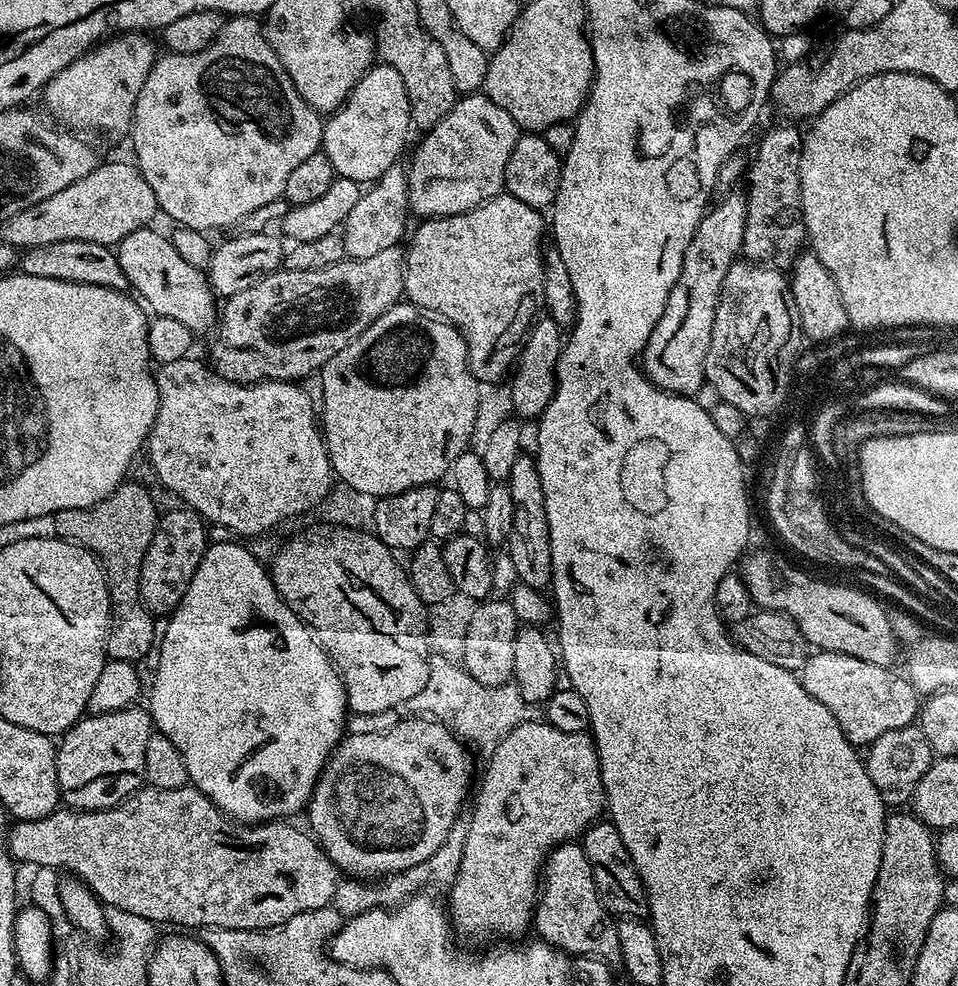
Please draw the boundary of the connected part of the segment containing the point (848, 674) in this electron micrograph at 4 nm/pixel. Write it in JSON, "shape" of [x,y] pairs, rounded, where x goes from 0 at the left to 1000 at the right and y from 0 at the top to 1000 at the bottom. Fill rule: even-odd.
{"shape":[[[852,659],[842,666],[833,685],[841,704],[854,708],[854,712],[871,724],[885,752],[890,757],[905,757],[921,748],[925,740],[947,738],[957,729],[958,703],[936,682],[931,677],[912,675],[912,671],[900,671],[900,667],[887,663]]]}

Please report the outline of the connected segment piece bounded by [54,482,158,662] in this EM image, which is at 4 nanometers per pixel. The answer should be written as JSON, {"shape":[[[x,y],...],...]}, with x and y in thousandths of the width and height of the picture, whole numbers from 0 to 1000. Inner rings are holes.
{"shape":[[[130,489],[123,494],[111,505],[106,505],[106,509],[101,511],[96,511],[93,515],[74,515],[73,517],[65,517],[56,522],[56,538],[58,539],[58,544],[64,548],[74,548],[84,553],[86,556],[92,557],[93,560],[99,564],[100,568],[104,571],[104,577],[109,580],[109,587],[113,590],[113,605],[117,612],[117,627],[113,631],[113,646],[111,647],[111,665],[115,669],[137,669],[139,671],[146,671],[146,668],[153,663],[154,660],[160,660],[161,654],[165,649],[165,633],[161,630],[160,622],[156,621],[153,617],[150,616],[148,606],[146,605],[146,579],[148,578],[148,570],[152,566],[152,558],[157,554],[157,546],[161,546],[163,541],[163,528],[165,526],[165,518],[163,519],[163,511],[159,508],[159,503],[149,495],[146,491],[137,491],[137,489]]]}

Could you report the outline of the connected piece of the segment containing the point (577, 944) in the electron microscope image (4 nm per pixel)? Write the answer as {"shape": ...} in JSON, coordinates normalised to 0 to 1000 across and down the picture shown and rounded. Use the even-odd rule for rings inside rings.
{"shape":[[[604,855],[585,856],[572,865],[566,885],[564,912],[559,914],[557,945],[563,952],[584,961],[594,971],[623,970],[636,979],[647,978],[644,934],[640,932],[622,905],[616,874]]]}

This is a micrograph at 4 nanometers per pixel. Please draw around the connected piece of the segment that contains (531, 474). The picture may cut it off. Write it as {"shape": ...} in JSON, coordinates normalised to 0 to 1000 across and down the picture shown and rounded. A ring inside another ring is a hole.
{"shape":[[[544,460],[537,469],[529,487],[532,505],[537,505],[537,533],[528,549],[530,568],[539,579],[544,592],[571,597],[576,590],[576,563],[574,562],[574,533],[570,529],[570,505],[566,501],[566,485],[562,485],[562,473],[554,461]]]}

